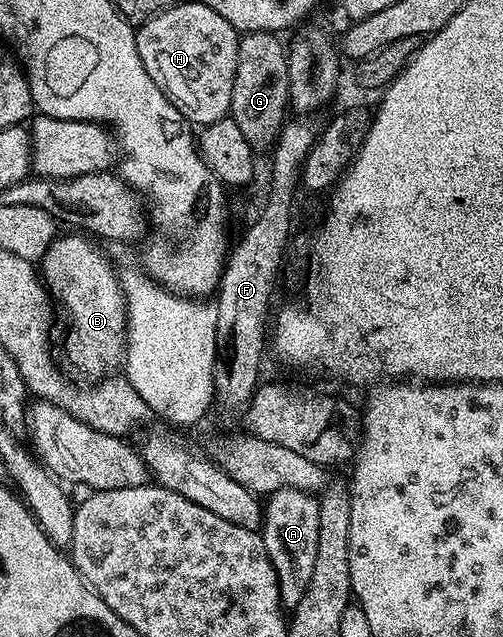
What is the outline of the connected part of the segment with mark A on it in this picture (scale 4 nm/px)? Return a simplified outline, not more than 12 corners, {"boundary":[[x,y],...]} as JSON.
{"boundary":[[269,493],[259,529],[286,609],[307,594],[319,499]]}

